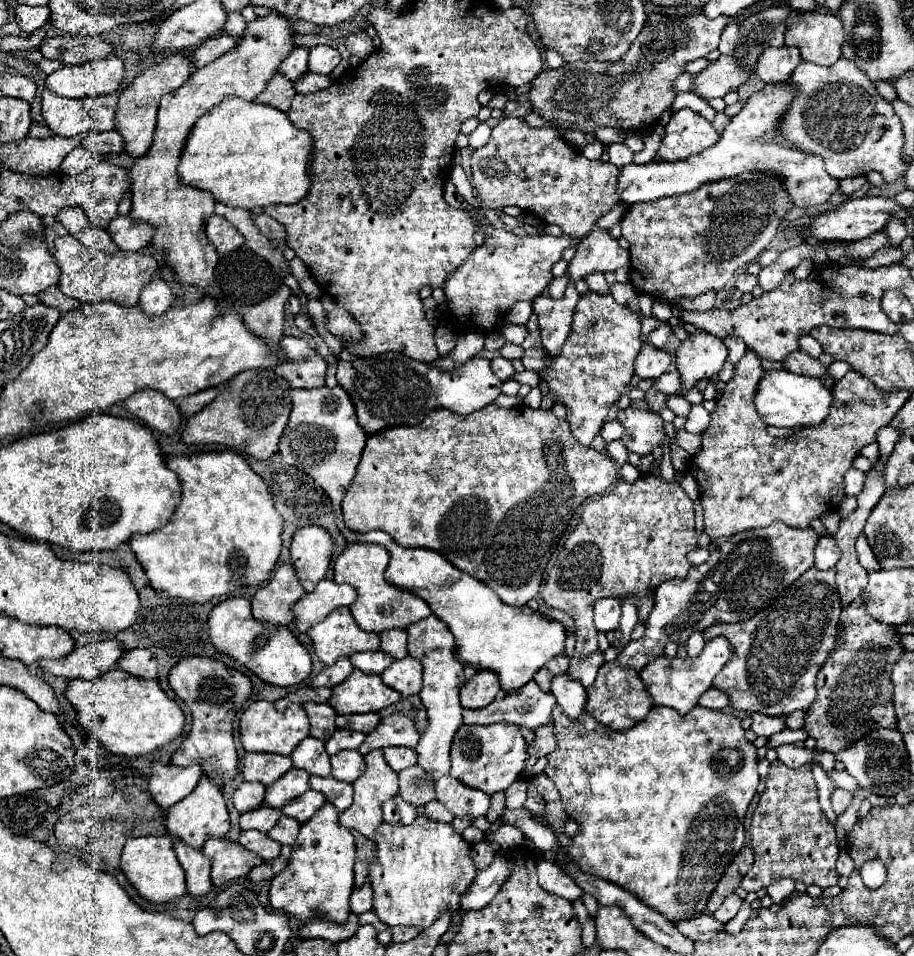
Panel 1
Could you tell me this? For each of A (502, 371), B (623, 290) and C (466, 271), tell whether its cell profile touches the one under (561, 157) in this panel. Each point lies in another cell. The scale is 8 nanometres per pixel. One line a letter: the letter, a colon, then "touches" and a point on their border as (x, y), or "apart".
A: apart
B: apart
C: touches (571, 235)

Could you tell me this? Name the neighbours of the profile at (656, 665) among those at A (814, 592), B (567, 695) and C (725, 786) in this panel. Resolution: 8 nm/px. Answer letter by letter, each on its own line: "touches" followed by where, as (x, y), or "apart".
A: touches (726, 662)
B: apart
C: touches (675, 709)

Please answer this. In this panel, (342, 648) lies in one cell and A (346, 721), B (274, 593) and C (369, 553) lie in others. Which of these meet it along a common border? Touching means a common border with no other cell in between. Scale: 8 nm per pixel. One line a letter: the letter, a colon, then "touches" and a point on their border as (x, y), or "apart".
A: apart
B: apart
C: touches (359, 625)

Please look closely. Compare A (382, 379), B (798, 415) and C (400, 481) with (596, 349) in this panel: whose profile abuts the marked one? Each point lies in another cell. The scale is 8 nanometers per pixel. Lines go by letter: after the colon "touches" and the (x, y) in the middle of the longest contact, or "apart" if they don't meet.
A: apart
B: apart
C: touches (573, 435)

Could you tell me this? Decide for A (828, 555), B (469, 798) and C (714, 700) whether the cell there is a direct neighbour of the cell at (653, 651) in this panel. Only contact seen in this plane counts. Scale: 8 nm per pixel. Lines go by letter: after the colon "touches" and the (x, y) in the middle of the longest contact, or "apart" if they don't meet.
A: touches (814, 554)
B: apart
C: apart

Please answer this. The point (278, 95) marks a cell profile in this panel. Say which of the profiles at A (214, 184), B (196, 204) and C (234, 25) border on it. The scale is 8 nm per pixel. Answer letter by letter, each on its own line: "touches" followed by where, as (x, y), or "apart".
A: touches (270, 105)
B: touches (265, 86)
C: apart

